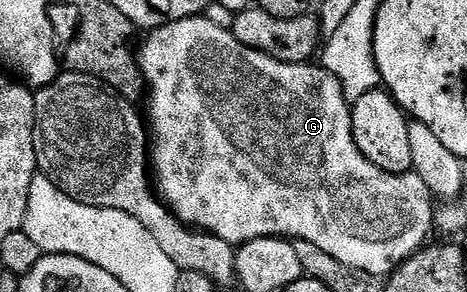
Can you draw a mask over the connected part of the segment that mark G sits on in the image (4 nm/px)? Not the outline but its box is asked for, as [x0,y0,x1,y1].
[137,16,433,276]

